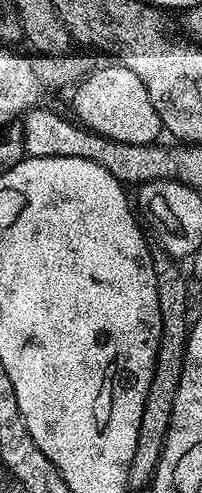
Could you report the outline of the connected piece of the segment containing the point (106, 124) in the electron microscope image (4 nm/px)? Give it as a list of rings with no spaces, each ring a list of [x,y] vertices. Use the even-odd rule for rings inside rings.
[[[121,64],[101,66],[91,70],[73,87],[73,117],[93,134],[104,136],[112,142],[141,146],[157,143],[158,134],[163,133],[162,121],[140,76]]]

